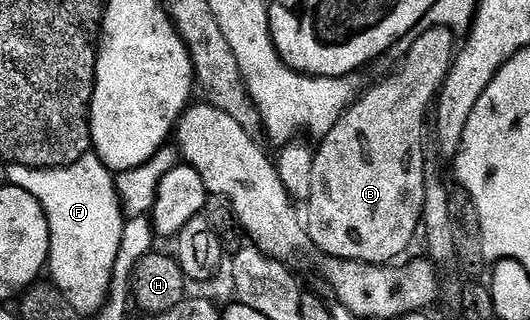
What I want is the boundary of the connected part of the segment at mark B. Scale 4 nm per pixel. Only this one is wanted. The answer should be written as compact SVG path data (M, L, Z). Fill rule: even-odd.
M434 27L425 35L420 37L416 45L413 45L408 57L393 73L385 76L383 83L378 83L374 88L367 90L365 94L358 98L352 106L340 117L340 121L326 135L321 136L314 153L314 164L312 165L312 193L308 200L310 212L304 215L304 226L310 233L310 242L316 248L319 247L323 256L331 259L351 259L357 263L372 263L375 265L390 265L401 260L406 250L410 247L410 242L414 239L414 234L419 234L422 227L422 210L424 209L424 185L426 184L426 161L428 152L422 144L422 134L426 131L426 110L435 106L438 92L441 91L444 81L448 77L451 67L456 58L456 36L447 27Z

